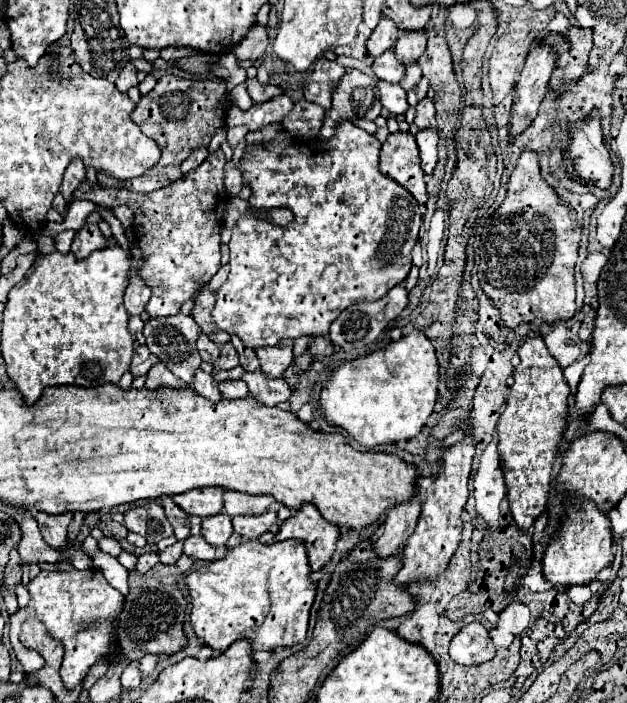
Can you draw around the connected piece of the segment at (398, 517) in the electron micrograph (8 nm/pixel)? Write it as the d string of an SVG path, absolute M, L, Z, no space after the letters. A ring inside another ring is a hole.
M414 495L410 501L392 507L386 515L382 535L376 539L374 549L380 557L390 557L402 549L420 517L420 497Z

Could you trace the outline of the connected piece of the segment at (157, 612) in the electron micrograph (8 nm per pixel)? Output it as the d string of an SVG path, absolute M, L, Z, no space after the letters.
M182 555L174 565L158 563L144 575L130 571L130 579L128 579L130 595L120 615L120 629L118 629L122 653L130 661L136 661L148 653L172 655L186 647L188 641L182 631L182 623L186 615L186 599L178 589L178 577L182 575L182 571L190 571L192 565L194 559Z

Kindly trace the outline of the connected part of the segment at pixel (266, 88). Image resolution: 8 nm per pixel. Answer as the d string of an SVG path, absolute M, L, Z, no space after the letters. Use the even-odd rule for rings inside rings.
M246 79L246 89L248 89L248 95L254 103L262 103L262 101L268 101L276 95L282 93L282 89L274 87L274 85L266 85L266 83L260 83L258 79Z

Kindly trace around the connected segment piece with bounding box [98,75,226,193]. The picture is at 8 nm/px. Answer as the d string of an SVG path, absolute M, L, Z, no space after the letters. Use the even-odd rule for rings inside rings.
M164 75L158 79L156 87L144 95L136 109L132 111L132 121L142 129L146 137L156 139L162 157L154 167L150 167L144 175L136 179L120 181L112 175L104 175L104 171L98 173L98 181L114 181L114 187L126 187L130 191L138 193L150 193L162 187L168 187L172 181L182 177L180 165L182 161L198 147L208 145L214 131L218 127L224 127L226 111L218 109L218 103L226 97L226 81L222 79L204 79L204 81L192 81L192 79L178 79L174 75Z

